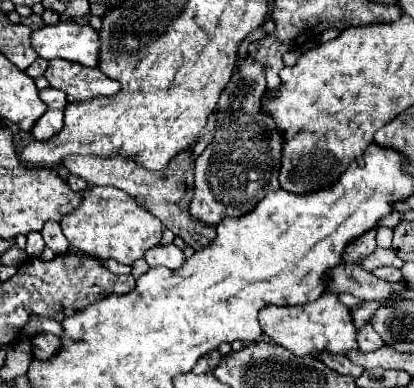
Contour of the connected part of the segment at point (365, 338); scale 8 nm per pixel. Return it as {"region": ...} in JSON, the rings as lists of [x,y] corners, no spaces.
{"region":[[[366,323],[362,329],[358,329],[358,339],[356,341],[358,341],[360,351],[366,351],[366,353],[384,345],[384,341],[380,339],[380,335],[374,331],[372,323]]]}

